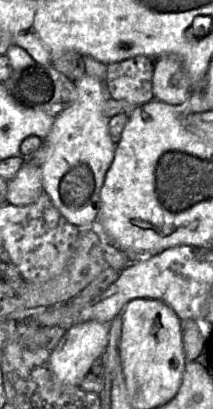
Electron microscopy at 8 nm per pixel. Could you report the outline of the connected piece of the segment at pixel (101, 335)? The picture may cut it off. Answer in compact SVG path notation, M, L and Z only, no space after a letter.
M96 320L70 327L50 350L50 365L57 377L80 386L92 363L102 356L109 341L109 323Z

